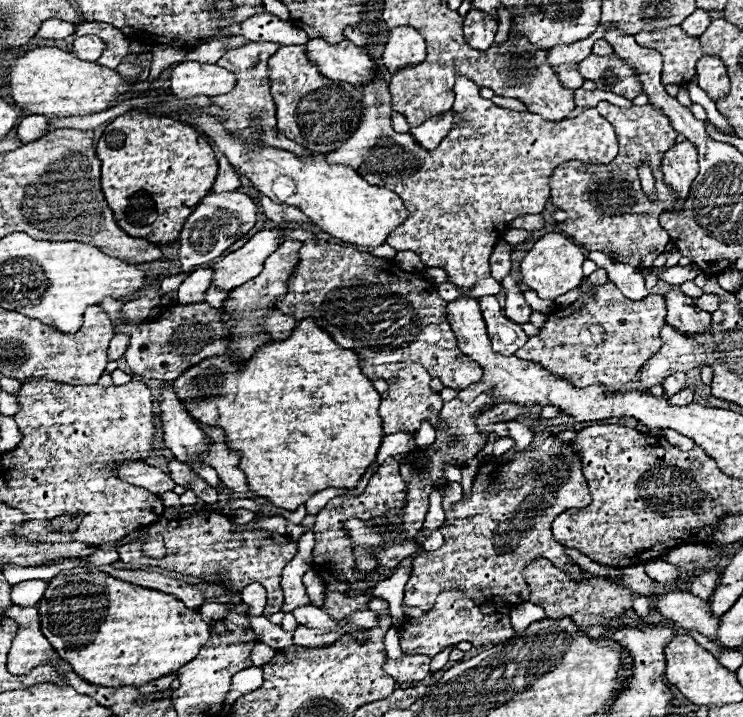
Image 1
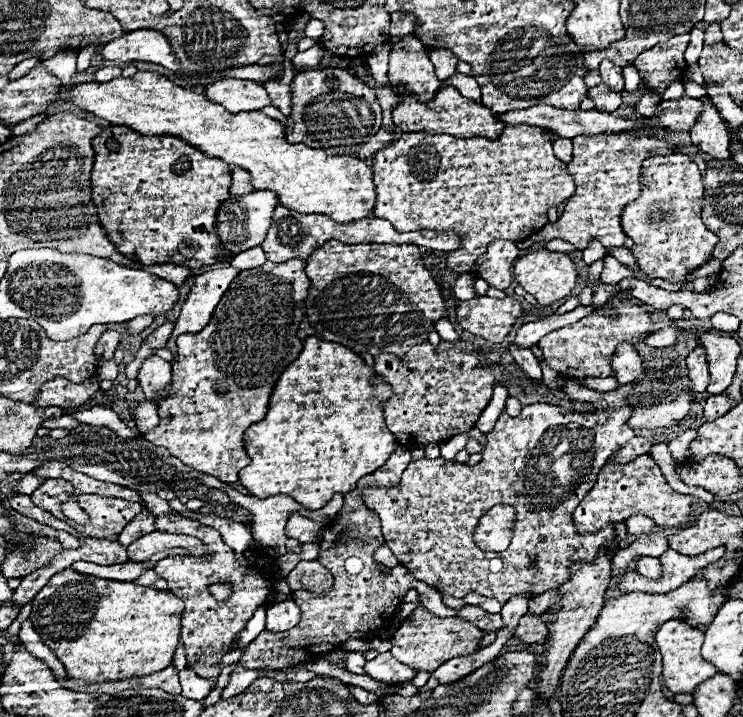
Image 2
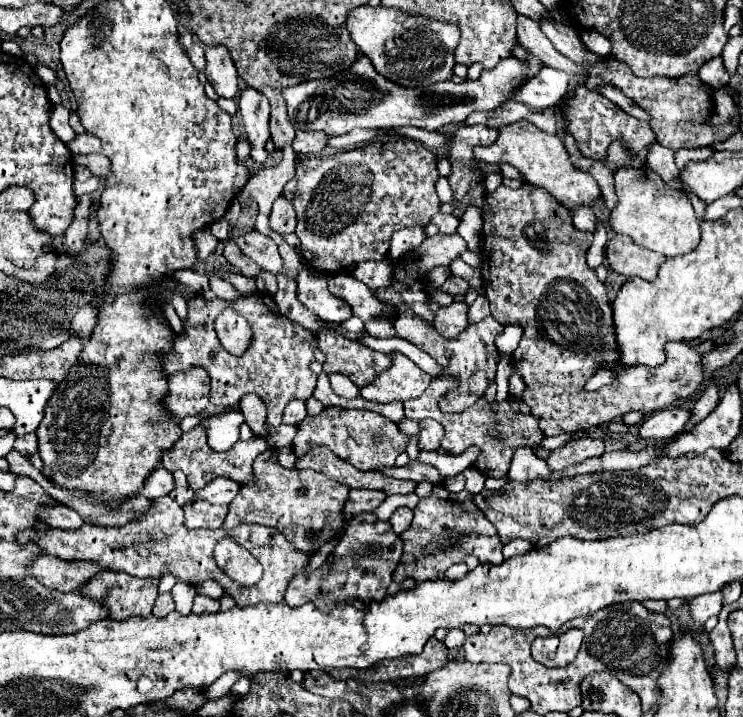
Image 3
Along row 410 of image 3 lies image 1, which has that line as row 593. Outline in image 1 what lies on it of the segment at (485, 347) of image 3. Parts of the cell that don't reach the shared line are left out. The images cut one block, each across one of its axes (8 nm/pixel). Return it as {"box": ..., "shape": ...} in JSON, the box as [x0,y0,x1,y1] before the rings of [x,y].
{"box":[398,592,514,656],"shape":[[[442,592],[436,600],[434,610],[430,610],[422,618],[406,618],[398,626],[400,634],[400,646],[404,654],[424,654],[424,656],[436,656],[448,646],[456,646],[458,642],[472,642],[474,646],[484,646],[484,644],[498,644],[502,640],[508,640],[514,630],[510,626],[508,616],[502,614],[490,614],[484,616],[480,614],[480,608],[466,598],[462,592]]]}

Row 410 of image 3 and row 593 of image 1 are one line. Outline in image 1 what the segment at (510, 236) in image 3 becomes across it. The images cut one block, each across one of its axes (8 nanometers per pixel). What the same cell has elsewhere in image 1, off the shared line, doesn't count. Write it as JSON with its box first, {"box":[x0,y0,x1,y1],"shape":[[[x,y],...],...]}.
{"box":[524,558,656,626],"shape":[[[546,558],[532,560],[524,570],[524,578],[530,588],[530,602],[542,606],[548,618],[570,616],[574,620],[574,624],[578,624],[578,626],[610,624],[610,620],[614,620],[616,616],[622,616],[628,610],[632,610],[634,594],[640,594],[646,598],[652,598],[656,594],[656,582],[646,576],[644,566],[640,566],[640,564],[624,568],[622,586],[612,580],[604,580],[604,578],[590,578],[584,584],[572,582],[572,580],[568,580],[568,576],[564,572],[560,572]]]}

